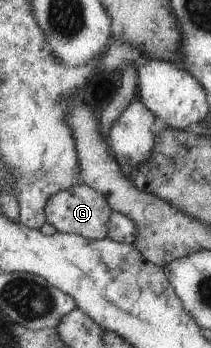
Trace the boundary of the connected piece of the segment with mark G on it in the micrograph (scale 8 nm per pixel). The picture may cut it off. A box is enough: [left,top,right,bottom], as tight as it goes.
[45,182,112,240]

